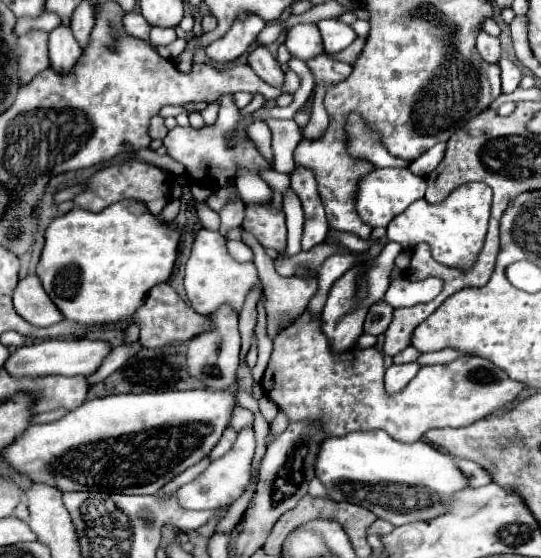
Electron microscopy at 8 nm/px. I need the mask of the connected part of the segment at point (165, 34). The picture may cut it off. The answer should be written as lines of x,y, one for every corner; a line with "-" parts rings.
152,28
150,38
156,46
166,46
176,40
176,30
174,28

